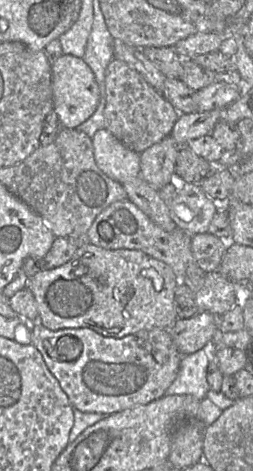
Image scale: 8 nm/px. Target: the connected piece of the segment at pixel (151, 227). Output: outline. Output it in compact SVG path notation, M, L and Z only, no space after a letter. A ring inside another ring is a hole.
M129 199L117 201L109 205L99 213L86 233L87 242L108 250L129 249L140 250L145 254L169 265L177 278L183 279L189 264L195 261L191 251L191 237L189 233L176 228L172 232L166 232L153 221L151 221L135 204ZM102 222L109 223L114 231L111 238L106 235L104 240L99 236L98 227Z

